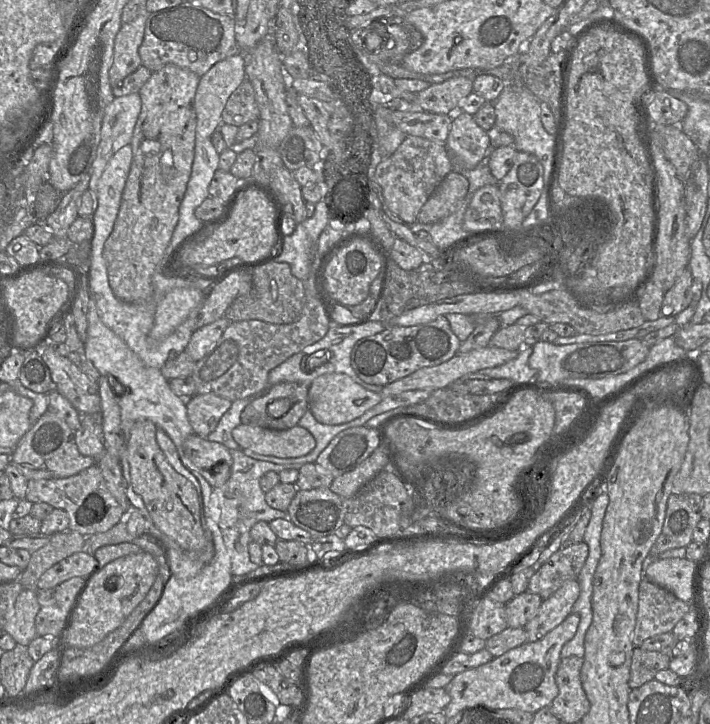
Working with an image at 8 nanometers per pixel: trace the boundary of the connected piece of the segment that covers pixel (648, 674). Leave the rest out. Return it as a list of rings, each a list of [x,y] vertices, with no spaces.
[[[634,647],[628,685],[631,690],[655,679],[661,670],[669,669],[671,658],[657,651]]]

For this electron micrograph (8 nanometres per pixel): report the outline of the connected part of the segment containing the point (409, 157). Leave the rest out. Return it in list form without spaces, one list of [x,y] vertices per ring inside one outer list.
[[[407,136],[390,157],[376,166],[375,182],[380,186],[389,210],[411,225],[417,222],[424,204],[452,170],[453,157],[446,143]]]

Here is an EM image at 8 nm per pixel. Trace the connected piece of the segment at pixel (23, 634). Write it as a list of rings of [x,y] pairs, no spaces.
[[[23,589],[18,595],[12,617],[6,622],[3,631],[10,634],[17,644],[28,646],[38,635],[35,617],[39,611],[37,591]]]

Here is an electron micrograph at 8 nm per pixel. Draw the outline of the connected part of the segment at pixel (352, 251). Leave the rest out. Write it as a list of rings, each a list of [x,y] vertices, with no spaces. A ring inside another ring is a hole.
[[[368,239],[354,241],[340,250],[326,267],[326,290],[330,298],[344,306],[361,304],[370,294],[373,280],[382,270],[382,265],[378,249],[372,241]]]

